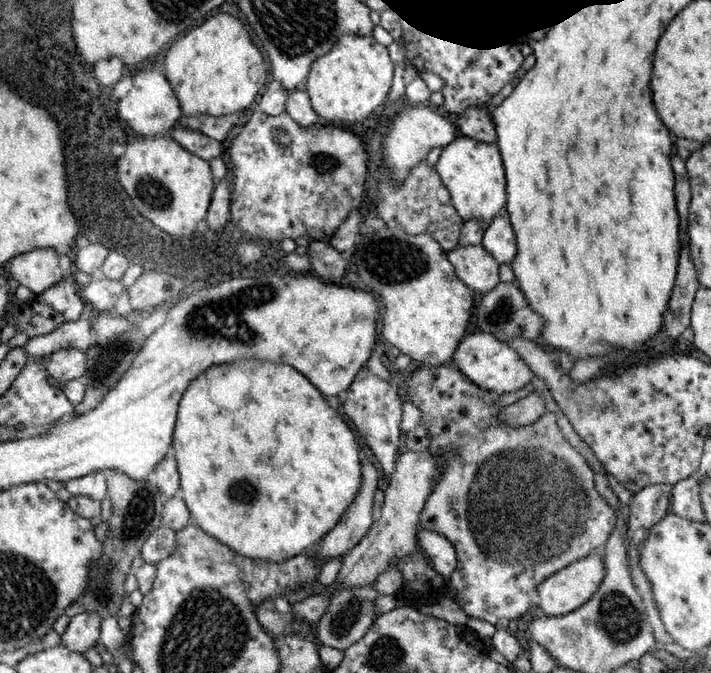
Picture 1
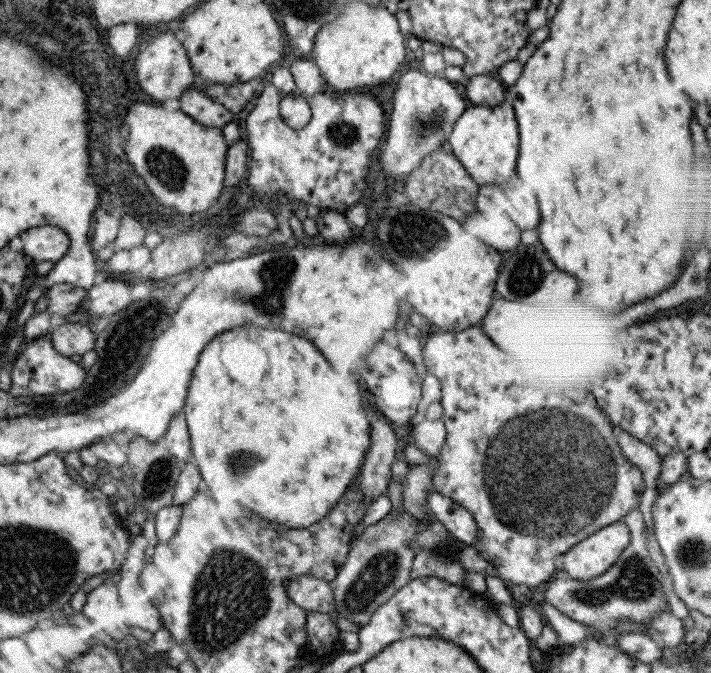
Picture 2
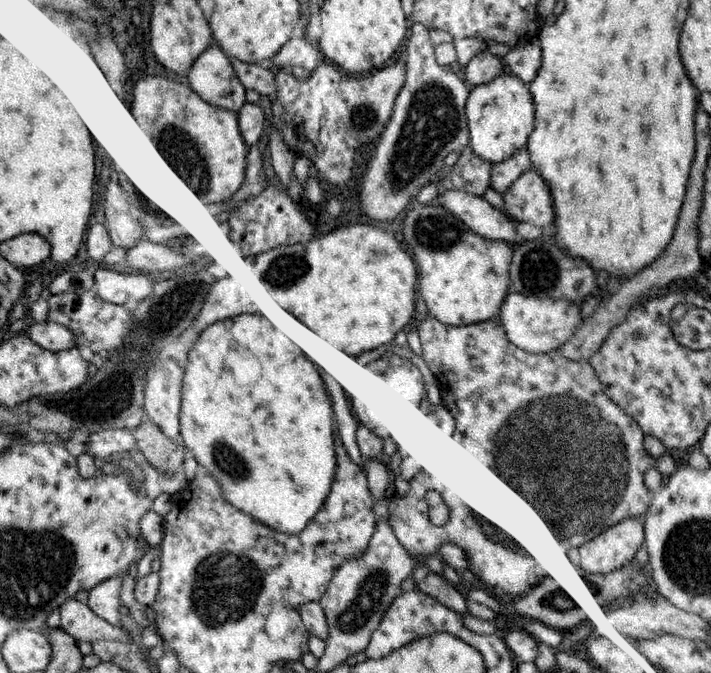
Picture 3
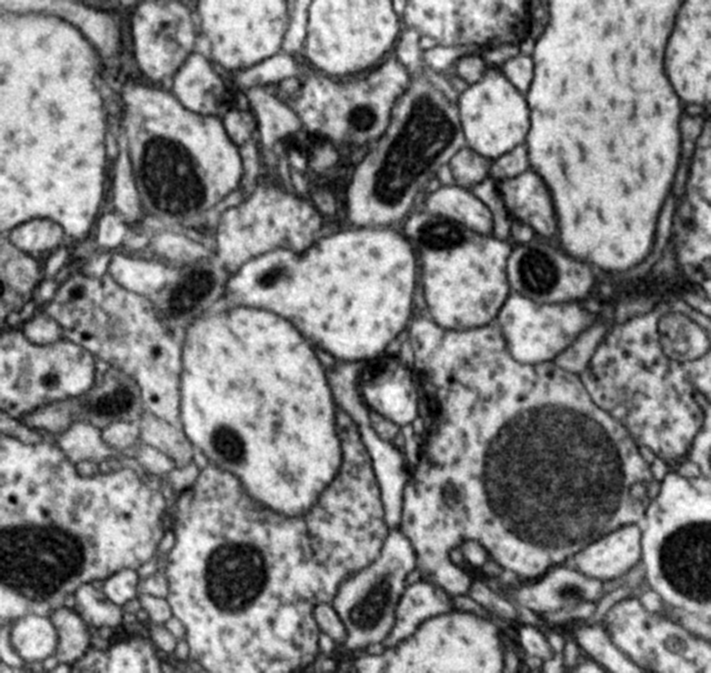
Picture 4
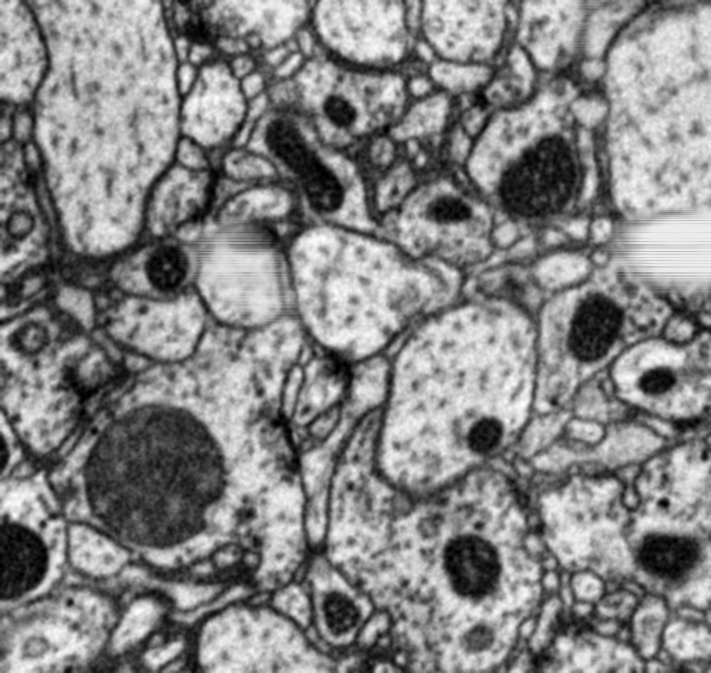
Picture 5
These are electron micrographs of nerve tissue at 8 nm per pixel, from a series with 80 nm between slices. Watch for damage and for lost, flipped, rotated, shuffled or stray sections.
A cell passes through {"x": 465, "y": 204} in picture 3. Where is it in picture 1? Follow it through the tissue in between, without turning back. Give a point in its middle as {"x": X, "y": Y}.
{"x": 476, "y": 268}

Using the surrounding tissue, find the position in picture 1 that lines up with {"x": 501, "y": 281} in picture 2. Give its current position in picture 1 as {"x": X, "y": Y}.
{"x": 480, "y": 314}

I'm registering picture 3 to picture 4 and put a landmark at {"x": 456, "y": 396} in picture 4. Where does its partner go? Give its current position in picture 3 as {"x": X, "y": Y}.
{"x": 467, "y": 385}

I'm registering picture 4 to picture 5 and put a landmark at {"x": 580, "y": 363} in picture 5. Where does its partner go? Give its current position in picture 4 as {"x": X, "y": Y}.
{"x": 130, "y": 363}

